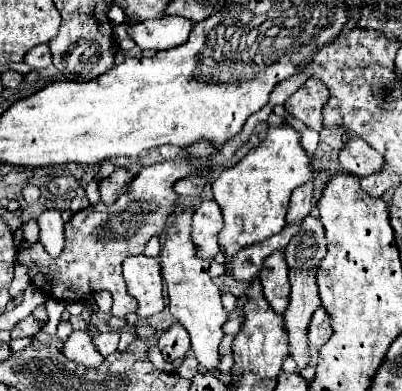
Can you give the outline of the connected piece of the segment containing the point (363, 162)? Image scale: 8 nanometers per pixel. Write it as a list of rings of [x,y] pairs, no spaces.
[[[353,136],[345,148],[339,152],[339,162],[341,166],[351,172],[357,178],[365,178],[371,176],[375,172],[383,170],[383,156],[379,152],[375,152],[363,138]]]

